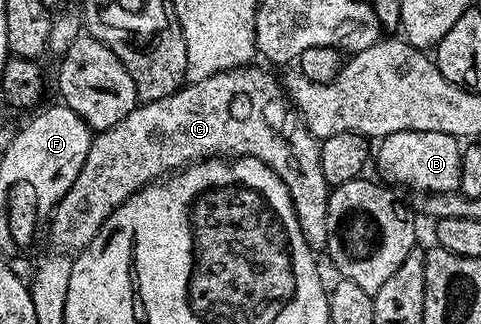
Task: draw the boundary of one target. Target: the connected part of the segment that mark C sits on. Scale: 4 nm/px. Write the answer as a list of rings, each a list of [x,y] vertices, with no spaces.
[[[257,65],[224,70],[215,76],[207,76],[207,80],[189,82],[171,96],[163,96],[163,100],[141,102],[127,116],[123,116],[115,128],[100,131],[87,152],[87,160],[83,160],[79,176],[75,176],[75,184],[71,184],[63,200],[59,200],[48,223],[48,233],[53,233],[54,240],[61,245],[58,247],[69,252],[84,250],[119,204],[126,202],[137,190],[152,186],[154,182],[194,162],[206,158],[258,158],[276,172],[279,180],[283,180],[293,201],[299,228],[309,247],[315,252],[324,251],[327,247],[327,204],[331,187],[327,180],[323,180],[323,168],[319,168],[321,143],[301,121],[279,78],[264,70],[269,69],[264,65]]]

